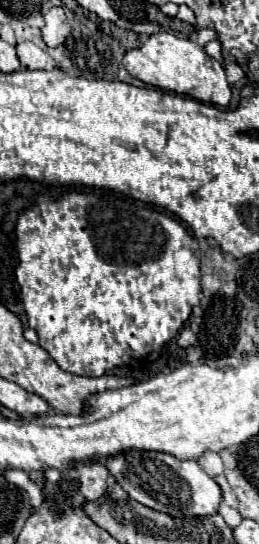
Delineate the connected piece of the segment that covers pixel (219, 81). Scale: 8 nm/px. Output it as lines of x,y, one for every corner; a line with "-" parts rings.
202,30
194,40
176,38
168,32
156,32
148,38
148,42
136,50
130,50
124,54
124,68
130,72
130,76
142,80
148,86
176,92
180,96
190,96
200,102
210,102
214,106
226,108
230,104
232,92
226,80
224,66
216,60
212,60
204,52
206,36
216,36
214,30

